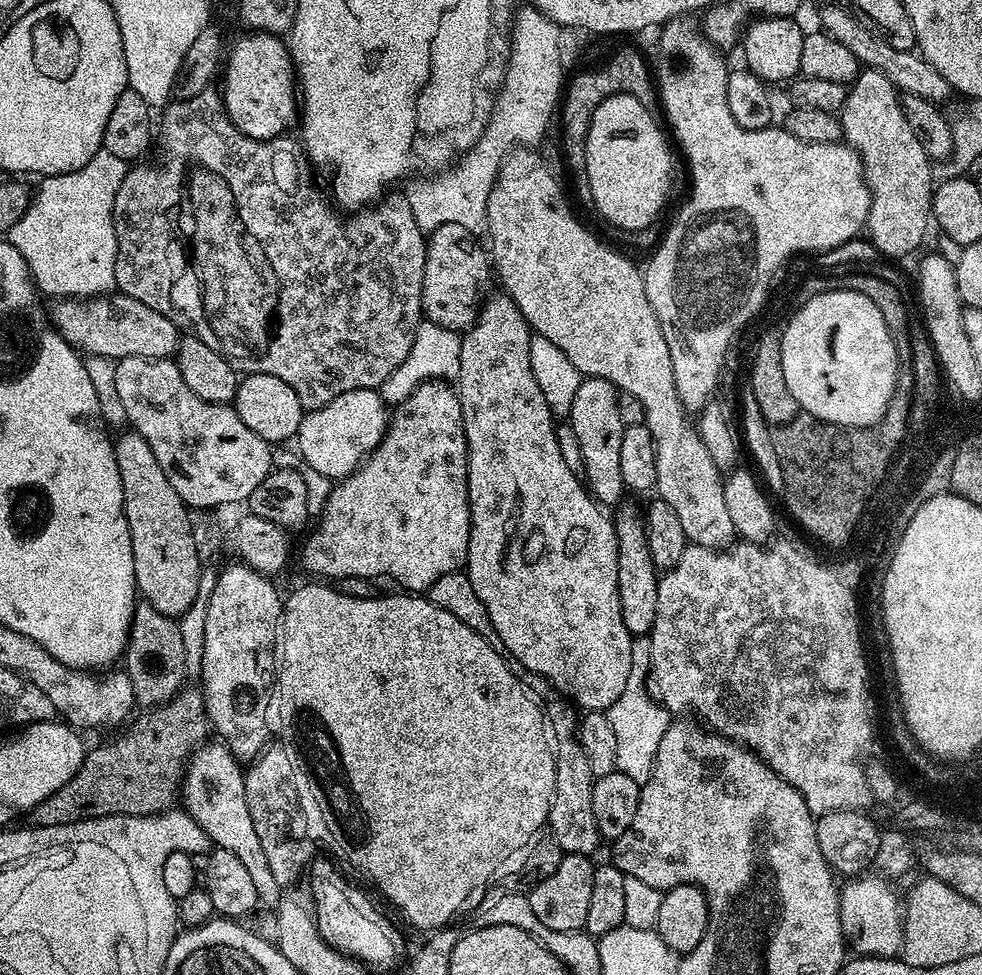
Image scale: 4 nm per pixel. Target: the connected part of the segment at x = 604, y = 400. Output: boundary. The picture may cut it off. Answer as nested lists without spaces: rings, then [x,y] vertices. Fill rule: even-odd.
[[[598,376],[581,379],[570,413],[570,423],[574,434],[578,434],[578,446],[582,450],[583,479],[588,491],[604,506],[615,505],[626,490],[622,478],[622,434],[626,426],[616,405],[617,395],[616,385],[608,380]]]

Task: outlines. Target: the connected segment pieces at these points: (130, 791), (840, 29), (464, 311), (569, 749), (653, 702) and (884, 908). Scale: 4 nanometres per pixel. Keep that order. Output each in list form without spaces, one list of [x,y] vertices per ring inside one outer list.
[[[185,686],[168,703],[140,715],[144,716],[137,715],[117,740],[85,751],[78,774],[32,808],[30,819],[35,827],[70,826],[107,816],[159,816],[177,803],[192,754],[210,736],[203,691]]]
[[[840,4],[826,5],[820,12],[819,27],[834,38],[838,38],[838,42],[842,42],[842,46],[846,46],[846,50],[850,50],[850,54],[854,54],[854,58],[859,60],[864,68],[874,68],[886,74],[888,81],[895,84],[897,89],[927,100],[944,102],[944,99],[950,95],[948,83],[946,78],[942,78],[942,74],[938,74],[938,70],[934,70],[934,66],[930,66],[930,62],[926,62],[924,57],[915,51],[895,48],[882,38],[874,36],[845,5],[844,8]]]
[[[446,222],[444,226],[438,226],[427,237],[428,257],[424,267],[424,285],[422,286],[422,312],[431,323],[438,326],[446,326],[450,330],[463,333],[472,327],[476,321],[478,305],[481,303],[480,291],[488,280],[488,268],[490,272],[490,256],[482,245],[476,241],[477,237],[466,226],[458,226],[458,222]]]
[[[549,699],[545,705],[545,723],[555,752],[555,794],[548,812],[547,827],[549,833],[558,842],[566,854],[576,853],[579,856],[593,855],[593,851],[602,842],[593,812],[593,786],[595,776],[590,770],[586,752],[581,746],[579,737],[579,711],[567,699]]]
[[[648,636],[633,639],[630,678],[626,678],[626,690],[622,690],[622,694],[618,694],[616,701],[606,710],[610,726],[614,729],[618,749],[616,771],[634,778],[634,782],[640,785],[645,784],[650,778],[658,746],[662,743],[662,734],[666,734],[670,723],[668,709],[650,691],[651,649],[652,641]]]
[[[856,874],[851,877],[848,885],[840,888],[840,925],[844,931],[844,939],[862,956],[890,956],[895,957],[901,951],[903,942],[904,918],[902,915],[901,897],[896,897],[896,892],[880,876],[869,874]]]

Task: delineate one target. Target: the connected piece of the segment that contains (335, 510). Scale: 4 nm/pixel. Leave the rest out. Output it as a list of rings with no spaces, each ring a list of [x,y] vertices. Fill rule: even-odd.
[[[427,380],[422,386],[415,388],[406,399],[395,405],[388,421],[388,429],[380,440],[379,446],[369,452],[360,464],[343,480],[335,481],[332,485],[330,498],[326,498],[326,506],[318,513],[320,532],[316,532],[304,544],[304,553],[300,560],[308,572],[313,572],[313,577],[328,578],[333,576],[333,581],[341,582],[352,577],[375,578],[374,576],[389,576],[396,584],[401,584],[401,589],[412,594],[423,593],[442,574],[461,571],[468,563],[468,543],[470,542],[470,506],[468,505],[468,443],[464,433],[464,419],[460,396],[456,393],[451,383],[442,380]]]

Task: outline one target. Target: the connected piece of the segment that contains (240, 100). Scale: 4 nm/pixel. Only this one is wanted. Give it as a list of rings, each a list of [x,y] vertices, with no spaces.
[[[256,32],[255,34],[248,34],[252,36],[240,36],[232,44],[232,53],[227,53],[226,63],[222,68],[222,80],[224,76],[224,88],[222,87],[222,95],[224,98],[224,108],[228,111],[228,116],[236,126],[246,133],[250,138],[255,140],[272,140],[276,136],[285,135],[289,131],[288,127],[295,125],[298,120],[298,81],[295,71],[292,66],[292,55],[288,52],[287,43],[279,35],[270,32]]]

